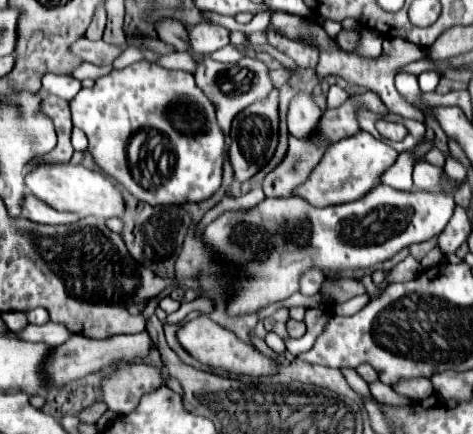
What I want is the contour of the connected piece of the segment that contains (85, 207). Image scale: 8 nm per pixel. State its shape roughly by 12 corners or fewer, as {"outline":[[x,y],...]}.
{"outline":[[37,165],[27,189],[57,211],[123,217],[125,199],[103,173]]}

